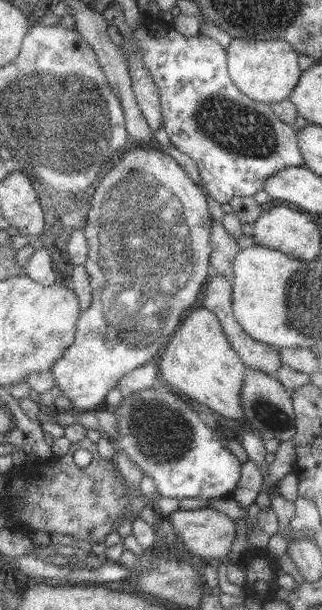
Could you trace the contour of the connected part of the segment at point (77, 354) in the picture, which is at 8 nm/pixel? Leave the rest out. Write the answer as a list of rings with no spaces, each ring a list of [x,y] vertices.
[[[139,145],[129,149],[119,158],[119,162],[115,162],[115,166],[103,176],[103,180],[99,178],[99,182],[101,182],[101,220],[115,220],[115,244],[121,244],[121,262],[89,262],[87,260],[85,264],[82,264],[90,276],[92,303],[77,320],[76,335],[71,346],[65,350],[63,356],[55,362],[51,370],[56,386],[62,390],[63,395],[71,400],[76,412],[98,411],[103,408],[109,390],[116,388],[123,375],[129,374],[134,368],[153,360],[154,355],[161,350],[161,346],[168,344],[171,336],[179,329],[183,314],[187,308],[191,308],[197,302],[197,298],[203,290],[203,284],[209,281],[210,275],[207,272],[209,272],[210,256],[213,250],[210,241],[213,220],[207,202],[209,196],[202,187],[189,178],[187,172],[179,166],[173,157],[166,154],[165,149],[158,145],[150,145],[149,147]]]

